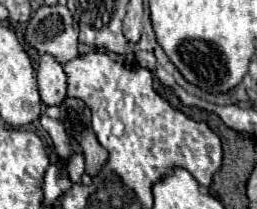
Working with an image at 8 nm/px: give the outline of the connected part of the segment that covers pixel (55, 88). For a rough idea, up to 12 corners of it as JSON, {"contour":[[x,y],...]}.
{"contour":[[43,55],[37,69],[45,105],[61,105],[67,95],[63,67]]}

